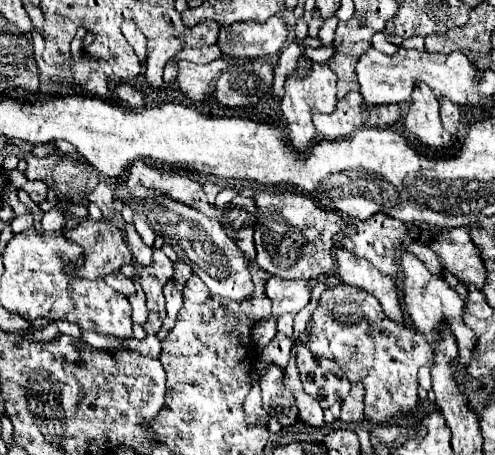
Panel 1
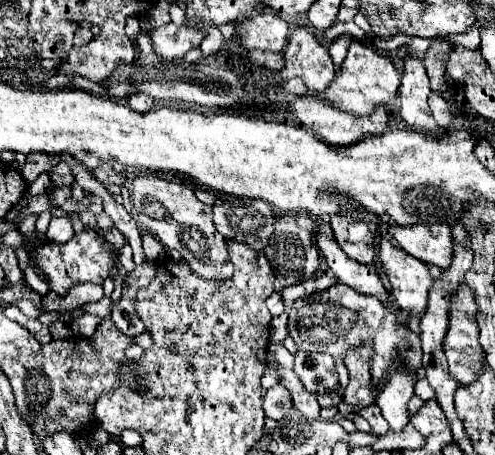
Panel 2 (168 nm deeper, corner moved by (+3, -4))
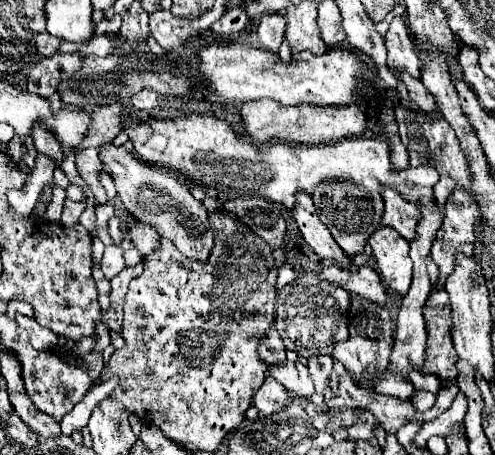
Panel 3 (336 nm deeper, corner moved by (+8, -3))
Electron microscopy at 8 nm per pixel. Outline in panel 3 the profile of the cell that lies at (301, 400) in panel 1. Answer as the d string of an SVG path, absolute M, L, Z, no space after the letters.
M286 361L282 367L274 367L270 371L272 377L276 377L296 399L310 399L314 395L312 381L308 379L308 367L302 363Z

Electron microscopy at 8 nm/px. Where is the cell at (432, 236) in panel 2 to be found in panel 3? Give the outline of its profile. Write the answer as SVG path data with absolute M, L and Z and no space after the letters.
M384 189L382 199L386 203L382 225L400 231L406 241L412 241L416 235L416 225L420 223L420 209L412 207L412 203L392 189Z

